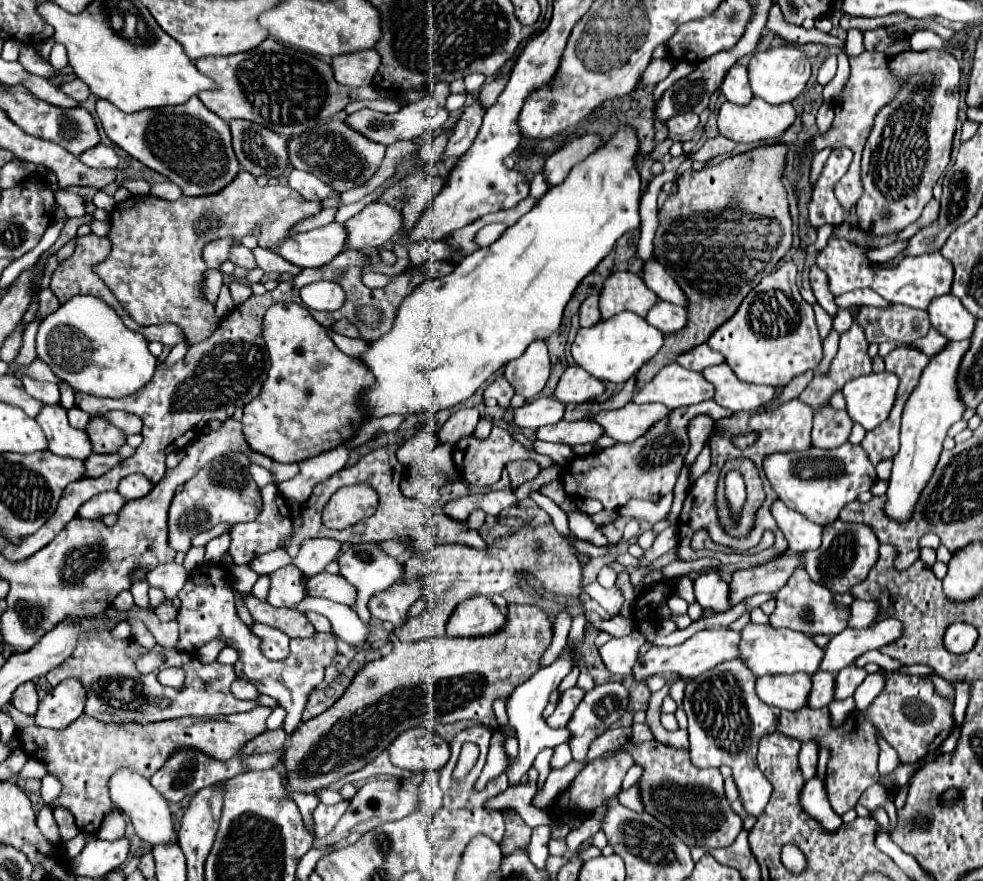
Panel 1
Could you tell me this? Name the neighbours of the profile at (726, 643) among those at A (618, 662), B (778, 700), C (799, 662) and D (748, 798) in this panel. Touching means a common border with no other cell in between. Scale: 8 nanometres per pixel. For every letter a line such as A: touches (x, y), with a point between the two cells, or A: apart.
A: touches (634, 665)
B: apart
C: touches (737, 645)
D: touches (711, 669)

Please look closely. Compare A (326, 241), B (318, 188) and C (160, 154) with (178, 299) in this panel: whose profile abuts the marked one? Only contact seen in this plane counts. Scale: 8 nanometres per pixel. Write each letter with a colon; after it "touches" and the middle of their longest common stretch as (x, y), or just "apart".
A: touches (280, 242)
B: touches (302, 195)
C: touches (215, 191)

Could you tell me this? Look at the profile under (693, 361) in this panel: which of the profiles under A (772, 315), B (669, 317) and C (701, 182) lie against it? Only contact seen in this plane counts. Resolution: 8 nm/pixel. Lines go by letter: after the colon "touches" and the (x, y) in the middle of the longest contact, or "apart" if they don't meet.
A: touches (716, 351)
B: apart
C: touches (689, 349)

